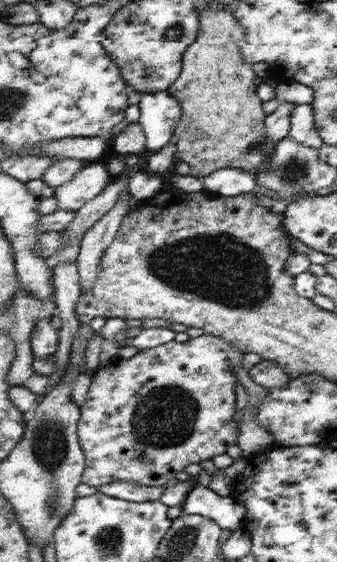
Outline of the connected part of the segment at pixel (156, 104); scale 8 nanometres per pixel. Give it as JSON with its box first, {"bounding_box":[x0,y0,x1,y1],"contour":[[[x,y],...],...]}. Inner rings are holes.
{"bounding_box":[138,90,181,151],"contour":[[[167,90],[147,92],[139,104],[142,112],[138,122],[146,139],[145,150],[159,151],[171,141],[179,125],[181,104]]]}

